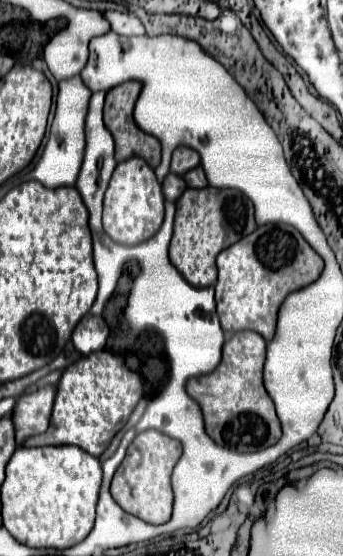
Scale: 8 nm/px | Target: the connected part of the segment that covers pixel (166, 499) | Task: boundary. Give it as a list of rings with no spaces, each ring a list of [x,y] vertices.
[[[161,431],[139,433],[127,449],[127,455],[119,469],[115,471],[111,483],[113,499],[131,515],[143,519],[145,523],[167,523],[173,513],[173,491],[171,491],[171,471],[181,457],[181,443],[163,435]]]

